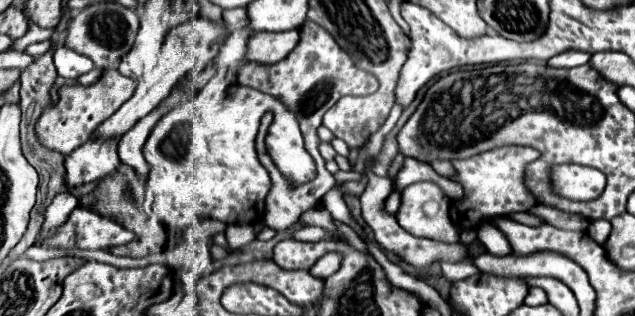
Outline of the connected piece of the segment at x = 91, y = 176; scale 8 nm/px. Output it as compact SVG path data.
M90 140L90 142L82 144L80 148L76 148L72 154L68 154L64 160L66 188L78 188L78 186L84 186L88 182L94 182L94 180L100 180L100 178L112 174L120 166L120 158L116 154L116 144L118 144L118 140Z

